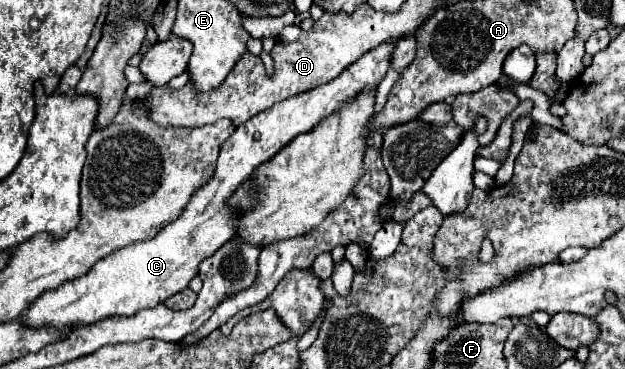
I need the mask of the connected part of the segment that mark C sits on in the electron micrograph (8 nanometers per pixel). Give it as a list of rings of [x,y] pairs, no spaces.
[[[390,39],[378,45],[376,49],[364,53],[358,61],[348,65],[336,79],[318,85],[312,91],[298,93],[292,99],[280,101],[272,109],[262,111],[250,121],[238,125],[236,131],[222,145],[214,177],[194,193],[190,205],[186,205],[184,213],[176,221],[166,225],[156,237],[148,241],[118,249],[116,253],[98,261],[86,275],[42,293],[24,311],[24,315],[20,315],[20,325],[32,329],[66,329],[90,325],[116,315],[128,317],[142,309],[150,309],[158,303],[164,303],[174,293],[186,289],[190,279],[198,273],[200,261],[210,257],[214,251],[218,251],[218,247],[222,247],[234,237],[238,221],[234,213],[226,209],[226,201],[238,189],[238,185],[252,175],[258,163],[272,159],[280,151],[280,147],[290,143],[296,135],[314,129],[328,115],[336,113],[346,101],[358,97],[358,91],[376,89],[392,67],[390,49],[394,49],[394,41],[398,39]]]

